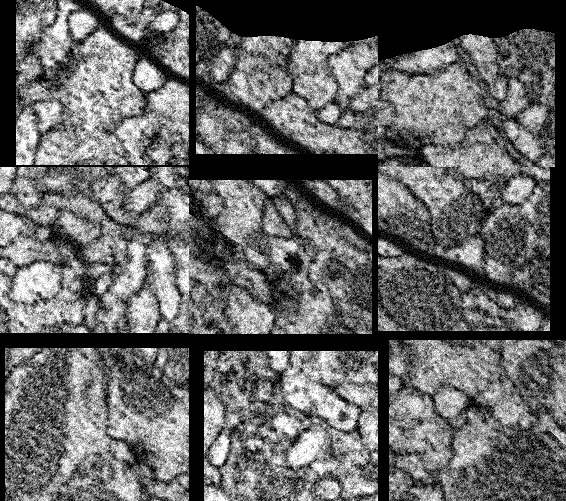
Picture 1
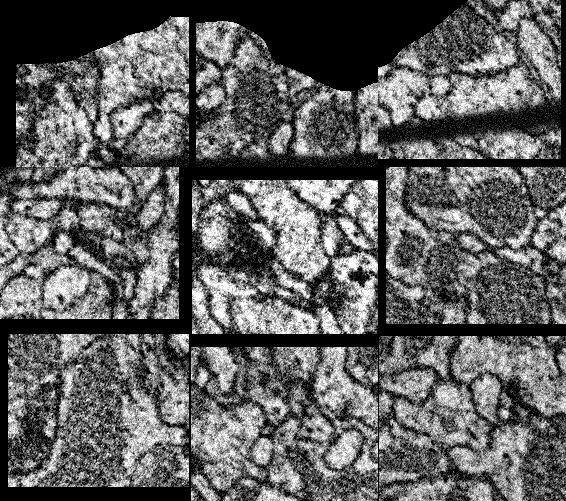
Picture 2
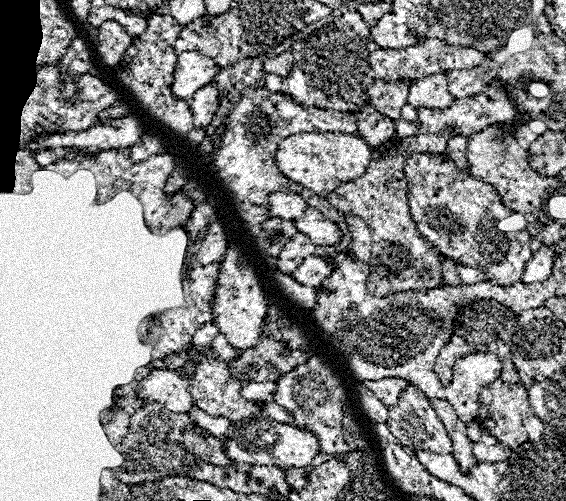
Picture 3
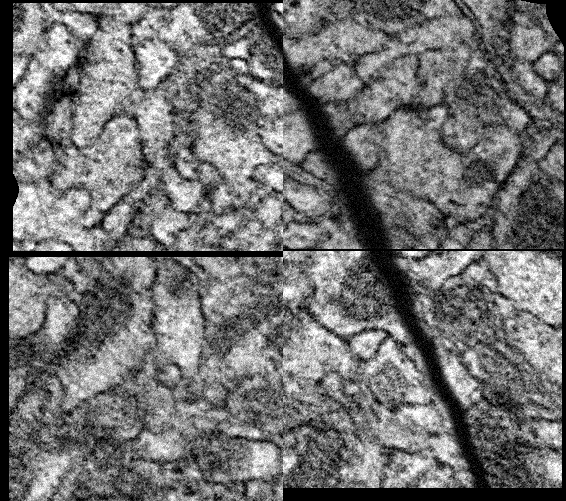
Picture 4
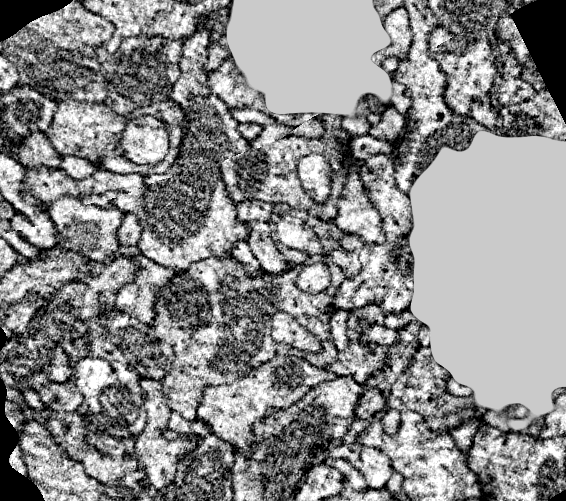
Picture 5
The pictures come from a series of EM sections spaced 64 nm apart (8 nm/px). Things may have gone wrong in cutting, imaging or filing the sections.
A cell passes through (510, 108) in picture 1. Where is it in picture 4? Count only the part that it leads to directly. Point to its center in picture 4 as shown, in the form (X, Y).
(529, 41)

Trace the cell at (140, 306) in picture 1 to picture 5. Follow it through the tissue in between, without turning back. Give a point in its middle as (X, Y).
(283, 443)

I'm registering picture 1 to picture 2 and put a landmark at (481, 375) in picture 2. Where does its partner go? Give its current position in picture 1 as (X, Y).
(445, 389)

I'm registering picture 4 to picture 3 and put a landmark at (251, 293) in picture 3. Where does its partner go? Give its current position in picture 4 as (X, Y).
(190, 314)

